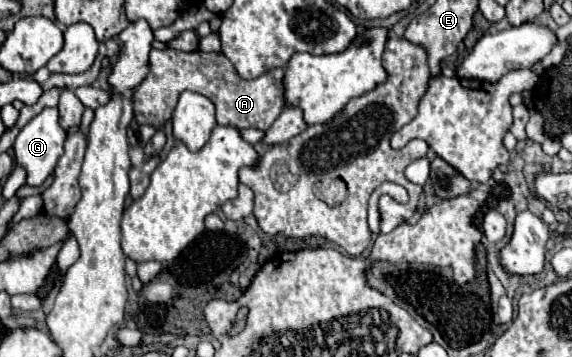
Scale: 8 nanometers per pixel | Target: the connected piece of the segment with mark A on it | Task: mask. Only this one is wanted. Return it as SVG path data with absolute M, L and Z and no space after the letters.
M152 49L150 55L154 55L154 65L150 67L150 75L142 81L142 85L134 93L134 116L138 125L152 125L154 129L160 129L166 121L170 121L178 95L184 89L208 97L216 107L218 125L226 125L234 129L254 127L266 131L266 127L270 127L274 119L280 115L280 111L284 109L282 95L278 95L280 91L278 69L266 71L256 79L242 79L232 67L230 59L224 57L222 53L202 53L202 51L184 53L176 49L166 49L166 51Z

